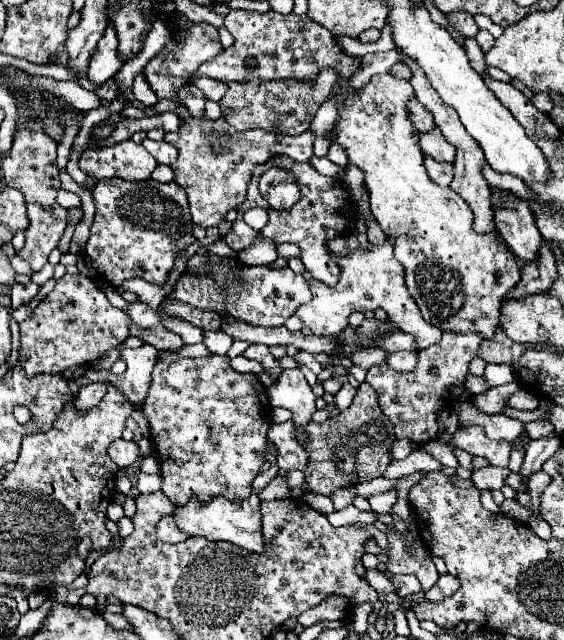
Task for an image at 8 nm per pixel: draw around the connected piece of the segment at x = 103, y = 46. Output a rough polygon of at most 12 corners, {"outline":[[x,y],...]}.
{"outline":[[109,25],[87,67],[87,79],[103,85],[121,69],[117,33]]}

